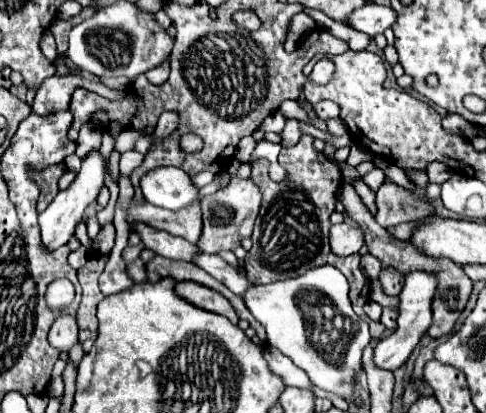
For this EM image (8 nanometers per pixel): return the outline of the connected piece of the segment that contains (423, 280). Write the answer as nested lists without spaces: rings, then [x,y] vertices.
[[[411,272],[405,278],[405,286],[399,294],[399,320],[397,320],[397,330],[395,334],[389,334],[385,338],[381,338],[373,350],[373,364],[377,368],[383,370],[397,370],[399,366],[405,364],[405,360],[409,358],[409,354],[413,352],[413,348],[419,344],[421,336],[427,332],[427,328],[431,326],[431,300],[437,288],[437,278],[429,272]]]

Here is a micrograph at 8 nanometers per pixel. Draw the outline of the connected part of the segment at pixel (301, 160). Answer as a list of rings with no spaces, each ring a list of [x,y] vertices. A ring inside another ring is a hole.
[[[303,134],[297,146],[283,148],[279,154],[279,164],[287,168],[289,180],[275,184],[269,180],[267,166],[255,162],[253,164],[253,176],[251,180],[257,182],[257,186],[263,192],[263,206],[255,222],[255,230],[251,234],[253,248],[245,256],[245,272],[251,282],[255,284],[271,284],[285,278],[295,278],[299,274],[305,274],[307,270],[315,266],[333,264],[339,268],[351,286],[351,306],[357,312],[361,320],[369,324],[373,339],[378,340],[385,330],[380,321],[371,320],[364,312],[365,302],[369,302],[371,294],[371,282],[365,278],[361,266],[359,266],[359,254],[339,258],[329,250],[329,226],[319,226],[319,218],[329,218],[335,210],[337,202],[337,190],[341,190],[343,176],[335,164],[321,152],[313,150],[313,136]],[[305,252],[305,254],[303,254]]]

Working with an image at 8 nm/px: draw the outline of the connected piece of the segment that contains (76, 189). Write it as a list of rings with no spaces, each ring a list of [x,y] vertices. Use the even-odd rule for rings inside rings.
[[[99,150],[91,152],[87,158],[83,158],[83,164],[81,164],[81,172],[77,174],[75,182],[67,188],[67,190],[61,190],[57,194],[57,198],[49,204],[49,208],[45,212],[39,214],[39,228],[41,228],[41,244],[45,250],[53,252],[61,246],[65,246],[69,242],[69,238],[75,234],[75,226],[77,222],[83,218],[83,212],[85,208],[95,202],[101,186],[103,186],[103,174],[105,174],[105,164],[103,164],[103,158],[99,154]]]

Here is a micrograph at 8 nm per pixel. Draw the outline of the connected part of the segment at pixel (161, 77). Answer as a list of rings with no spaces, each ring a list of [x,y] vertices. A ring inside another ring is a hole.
[[[165,62],[165,64],[161,64],[159,68],[153,68],[153,70],[149,70],[147,74],[147,80],[151,82],[151,84],[155,84],[155,86],[161,86],[167,78],[169,78],[169,62]]]

